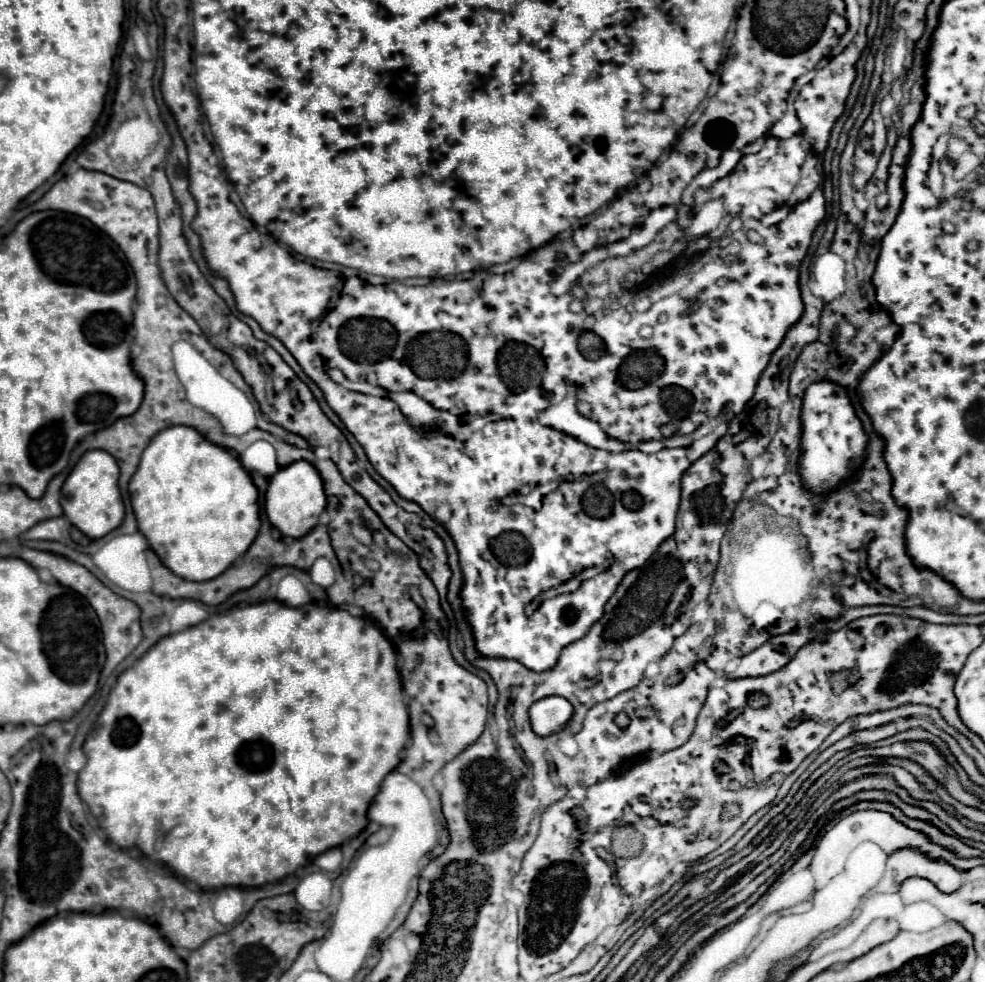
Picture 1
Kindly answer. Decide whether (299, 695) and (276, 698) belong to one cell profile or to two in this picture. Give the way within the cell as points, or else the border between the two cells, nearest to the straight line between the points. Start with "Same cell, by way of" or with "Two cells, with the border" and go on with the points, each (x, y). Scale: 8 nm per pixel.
Same cell, by way of (289, 697)

